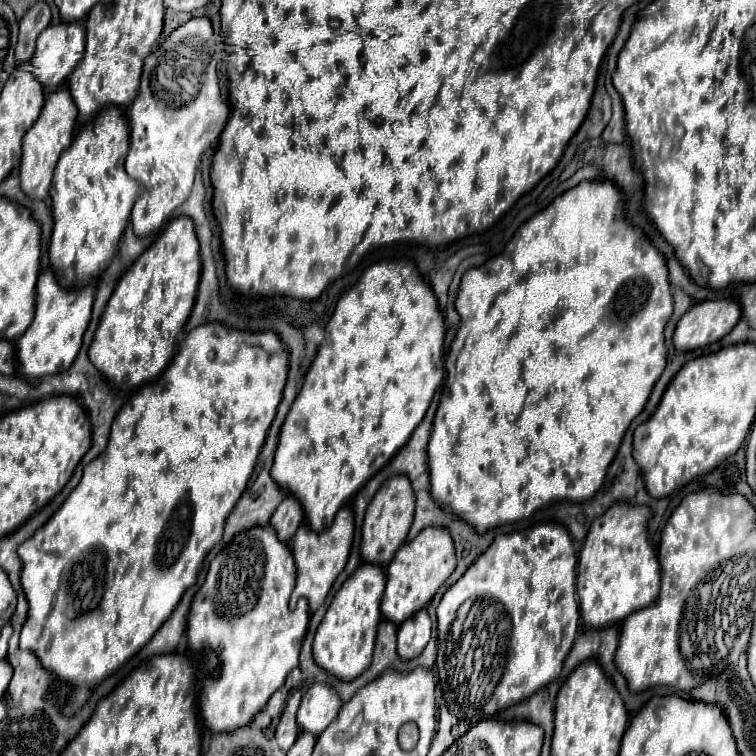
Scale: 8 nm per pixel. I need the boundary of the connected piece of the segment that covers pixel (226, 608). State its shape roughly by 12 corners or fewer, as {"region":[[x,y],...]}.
{"region":[[273,527],[211,561],[187,619],[219,649],[199,709],[245,727],[299,663],[309,605]]}

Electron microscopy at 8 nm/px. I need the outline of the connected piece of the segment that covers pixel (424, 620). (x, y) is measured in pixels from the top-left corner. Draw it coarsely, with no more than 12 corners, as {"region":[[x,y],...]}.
{"region":[[427,609],[399,625],[397,653],[415,659],[431,637]]}

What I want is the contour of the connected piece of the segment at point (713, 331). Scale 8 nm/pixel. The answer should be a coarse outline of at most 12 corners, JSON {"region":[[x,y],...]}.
{"region":[[733,299],[699,301],[679,319],[673,343],[693,351],[741,319]]}

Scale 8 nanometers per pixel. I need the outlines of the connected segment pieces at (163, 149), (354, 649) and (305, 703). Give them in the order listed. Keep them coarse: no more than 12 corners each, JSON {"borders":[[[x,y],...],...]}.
{"borders":[[[207,17],[147,59],[125,171],[137,237],[163,229],[221,135]],[[363,563],[335,593],[313,659],[351,681],[373,657],[385,571]],[[315,683],[301,699],[301,731],[321,735],[343,701],[327,683]]]}

